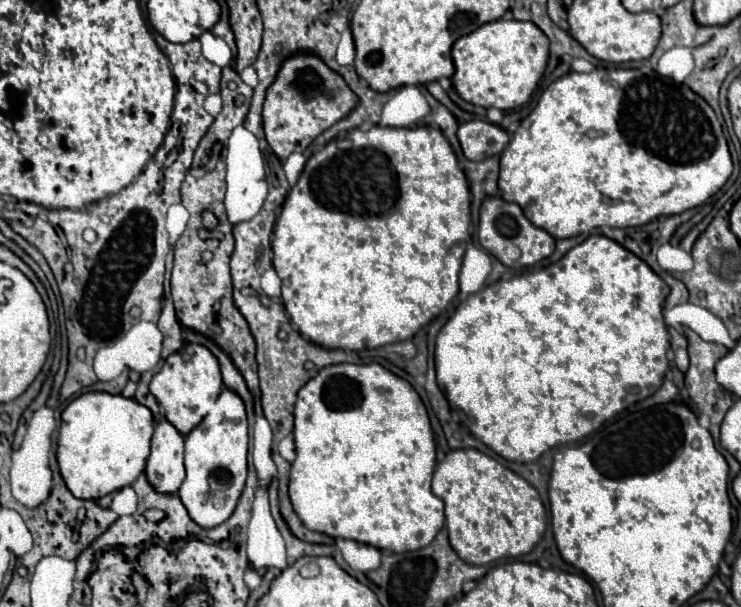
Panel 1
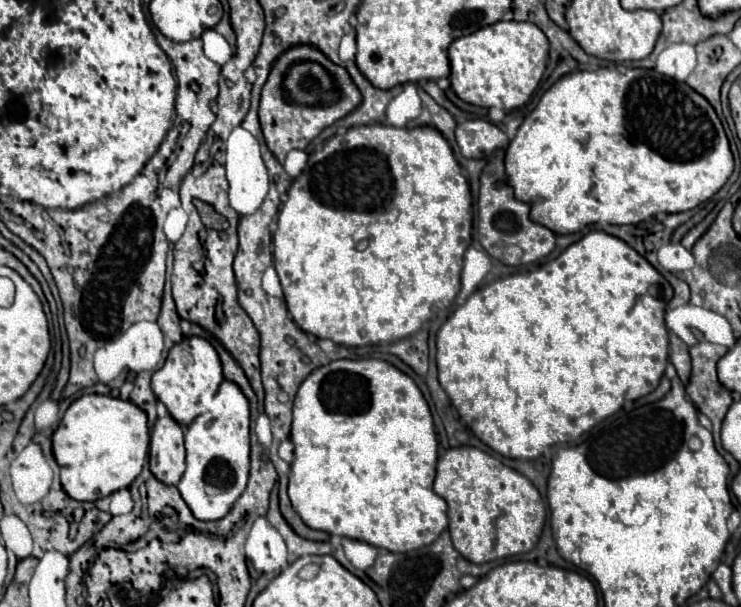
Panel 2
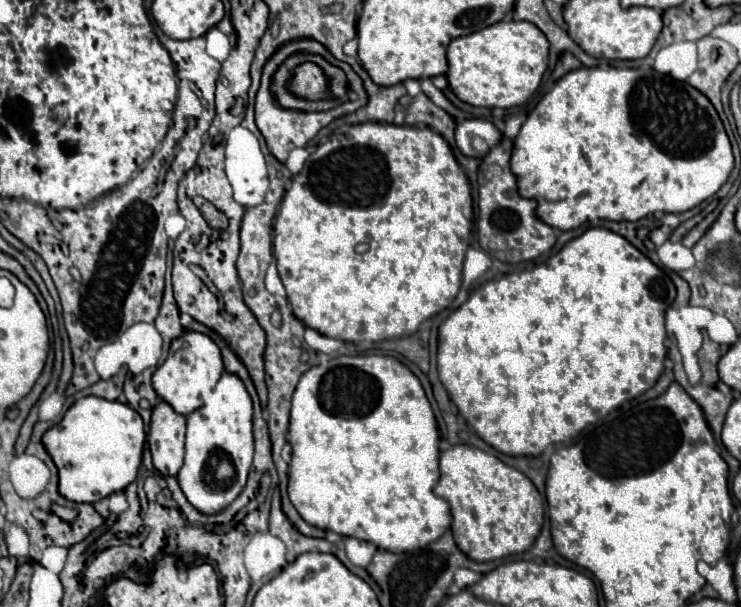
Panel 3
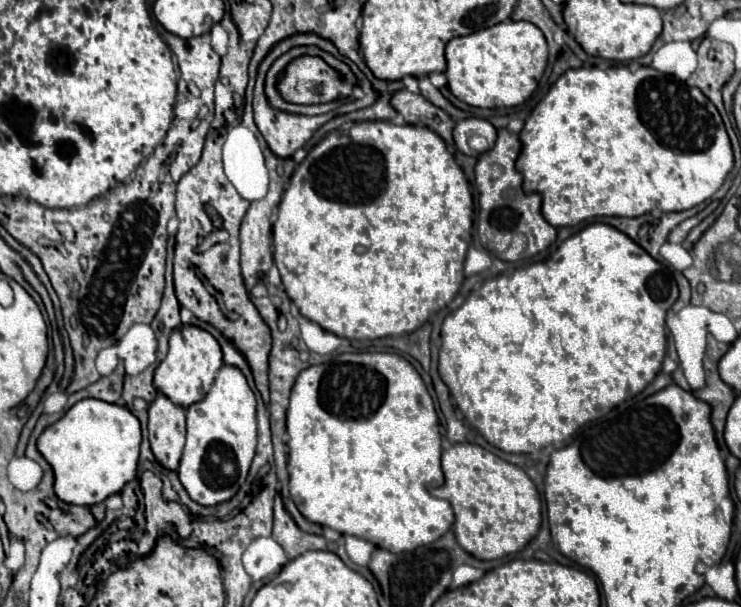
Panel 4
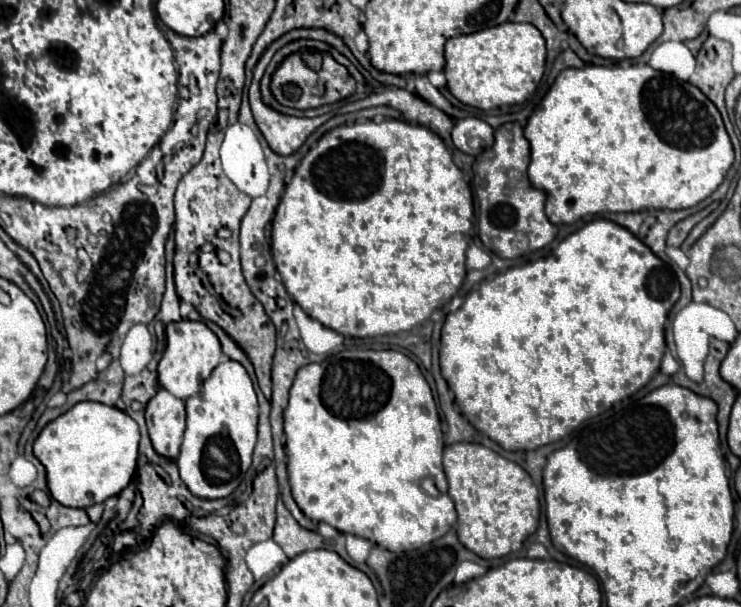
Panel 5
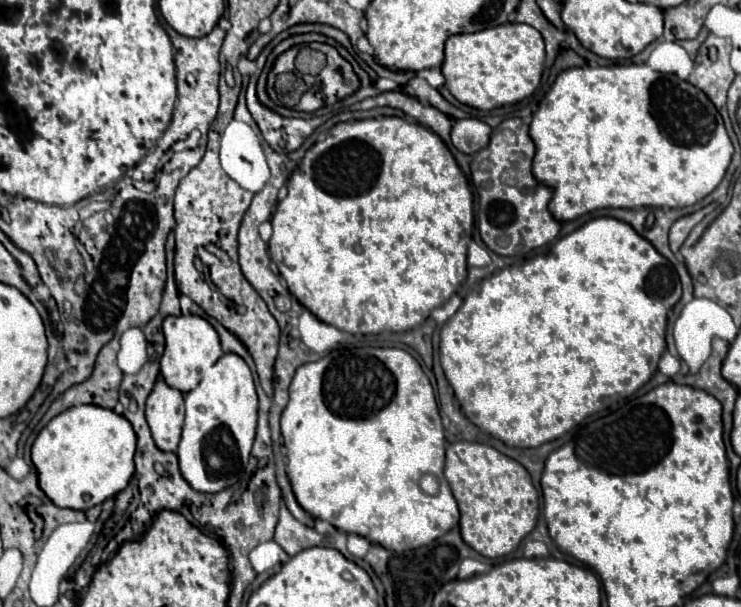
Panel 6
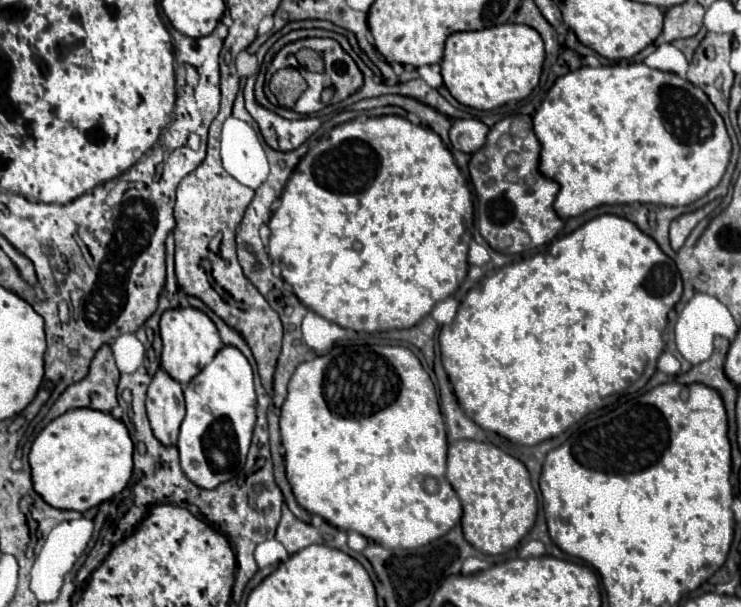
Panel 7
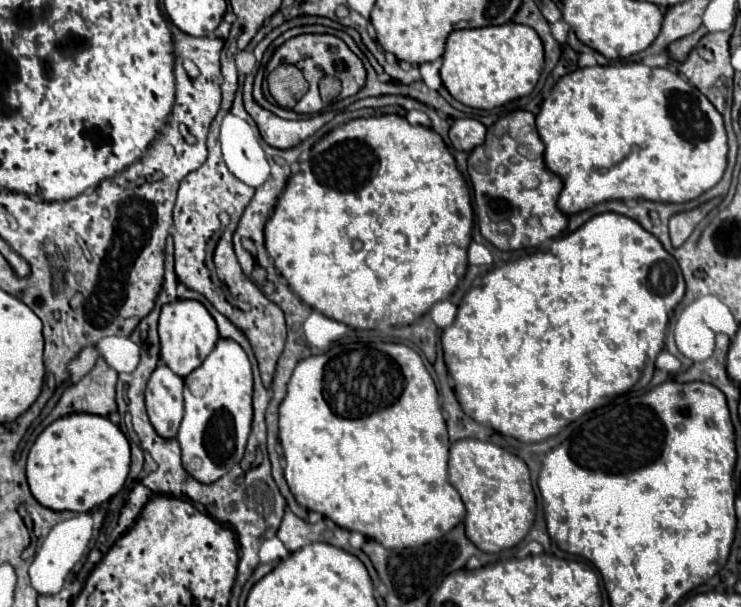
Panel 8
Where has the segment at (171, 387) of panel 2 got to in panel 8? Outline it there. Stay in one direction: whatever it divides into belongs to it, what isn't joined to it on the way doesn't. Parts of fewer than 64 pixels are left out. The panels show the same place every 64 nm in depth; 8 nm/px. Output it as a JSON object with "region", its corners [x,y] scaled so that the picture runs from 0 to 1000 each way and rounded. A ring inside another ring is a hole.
{"region":[[[238,494],[235,501],[224,501],[224,507],[219,507],[216,514],[213,550],[216,550],[216,590],[243,623],[251,623],[259,610],[265,610],[275,596],[275,590],[289,577],[297,557],[289,524],[265,494]]]}

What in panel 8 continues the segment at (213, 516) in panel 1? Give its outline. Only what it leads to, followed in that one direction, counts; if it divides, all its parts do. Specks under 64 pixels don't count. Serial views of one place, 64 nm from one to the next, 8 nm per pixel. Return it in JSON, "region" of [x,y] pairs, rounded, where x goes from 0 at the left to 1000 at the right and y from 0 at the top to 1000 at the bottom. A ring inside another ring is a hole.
{"region":[[[302,560],[291,567],[289,580],[275,593],[270,606],[265,606],[256,619],[248,623],[248,689],[240,708],[238,725],[246,738],[246,768],[273,797],[286,797],[310,778],[313,768],[324,764],[329,755],[337,699],[340,699],[340,603],[332,580],[316,560]]]}

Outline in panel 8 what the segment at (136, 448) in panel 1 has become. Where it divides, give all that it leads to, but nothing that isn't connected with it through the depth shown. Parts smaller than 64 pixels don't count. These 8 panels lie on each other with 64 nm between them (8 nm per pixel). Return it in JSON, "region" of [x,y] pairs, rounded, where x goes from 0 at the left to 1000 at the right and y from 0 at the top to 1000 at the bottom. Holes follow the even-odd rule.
{"region":[[[103,679],[73,692],[49,722],[38,748],[35,784],[46,820],[67,840],[121,843],[157,817],[175,774],[175,731],[159,699],[143,685]]]}

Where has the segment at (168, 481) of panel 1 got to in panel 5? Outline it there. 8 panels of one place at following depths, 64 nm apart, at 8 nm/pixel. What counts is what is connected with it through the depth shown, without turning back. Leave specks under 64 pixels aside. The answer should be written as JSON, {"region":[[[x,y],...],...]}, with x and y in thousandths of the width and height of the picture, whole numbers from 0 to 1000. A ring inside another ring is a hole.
{"region":[[[216,639],[197,666],[197,699],[208,741],[221,755],[238,758],[251,705],[248,662]]]}

